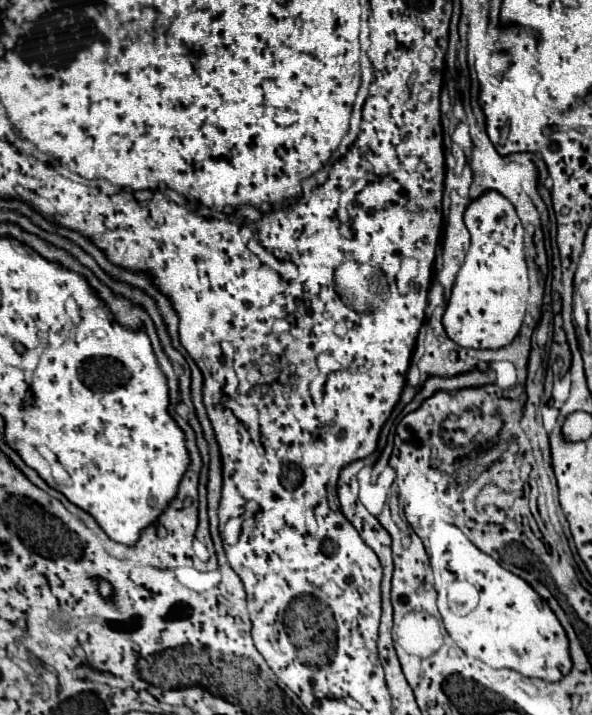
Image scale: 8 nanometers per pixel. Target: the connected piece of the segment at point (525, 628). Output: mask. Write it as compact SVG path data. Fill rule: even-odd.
M434 524L426 538L426 552L434 572L434 588L438 592L438 608L442 610L444 626L460 648L472 652L492 668L510 668L528 678L556 682L570 672L572 660L568 654L566 632L558 624L554 612L550 612L550 606L534 592L534 588L530 588L530 584L478 550L454 524ZM452 580L468 580L480 590L480 604L468 616L450 614L446 590Z

